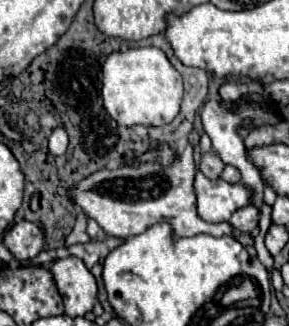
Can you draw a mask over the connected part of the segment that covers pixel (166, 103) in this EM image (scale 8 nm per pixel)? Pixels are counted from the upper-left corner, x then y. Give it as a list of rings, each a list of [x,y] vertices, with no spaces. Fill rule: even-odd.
[[[129,48],[125,52],[113,52],[105,64],[103,64],[103,106],[107,114],[119,124],[119,126],[165,126],[169,124],[177,114],[183,98],[183,80],[181,74],[171,66],[165,52],[159,48]]]

